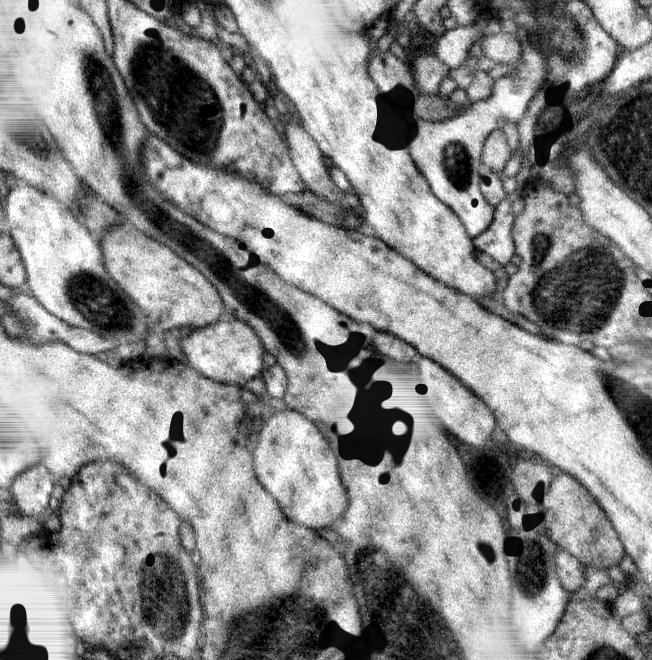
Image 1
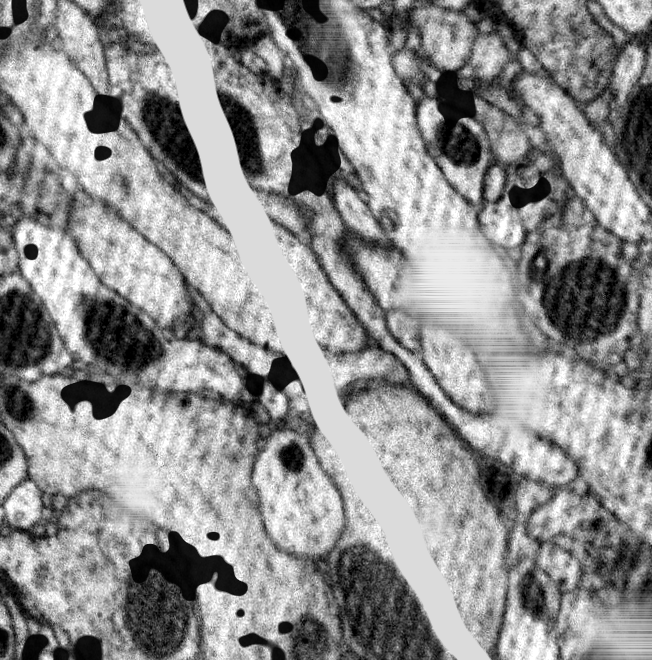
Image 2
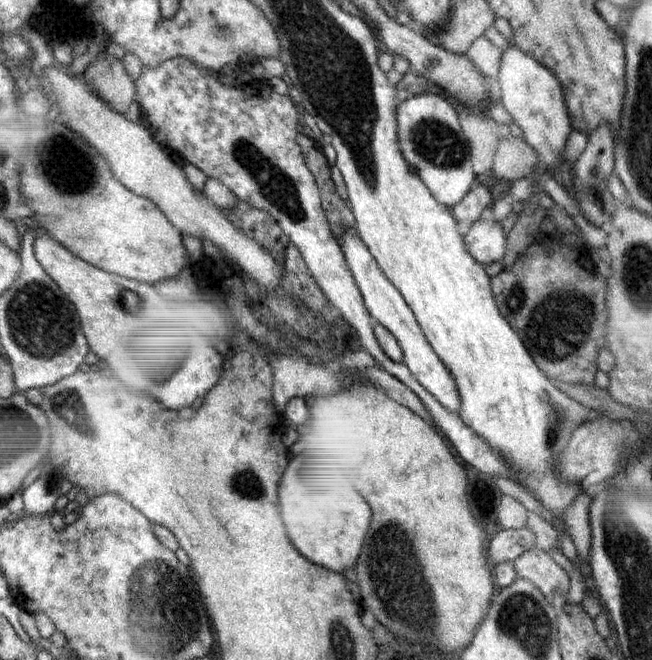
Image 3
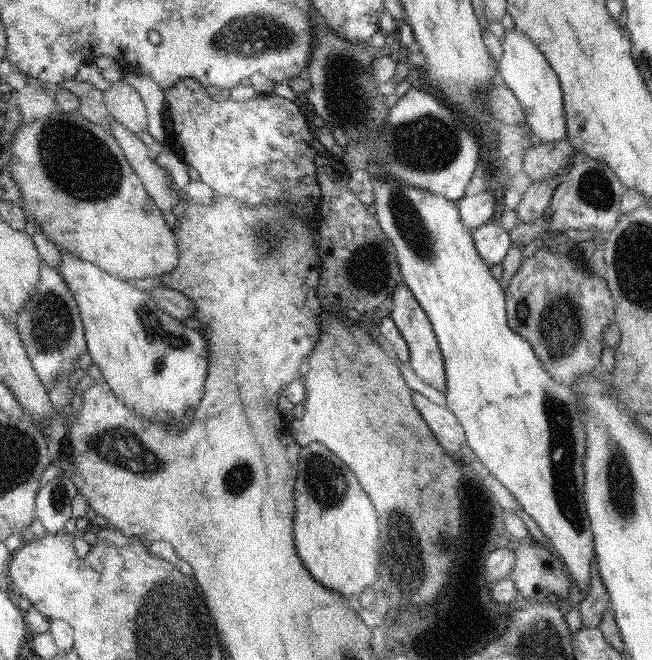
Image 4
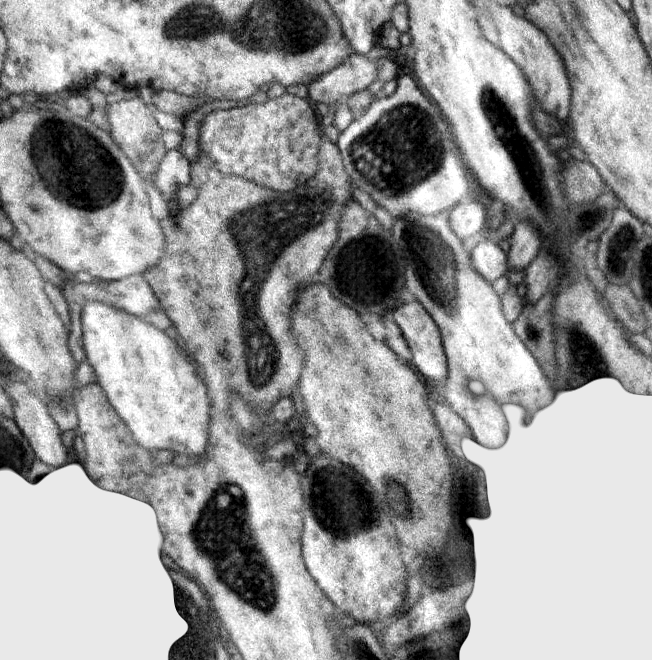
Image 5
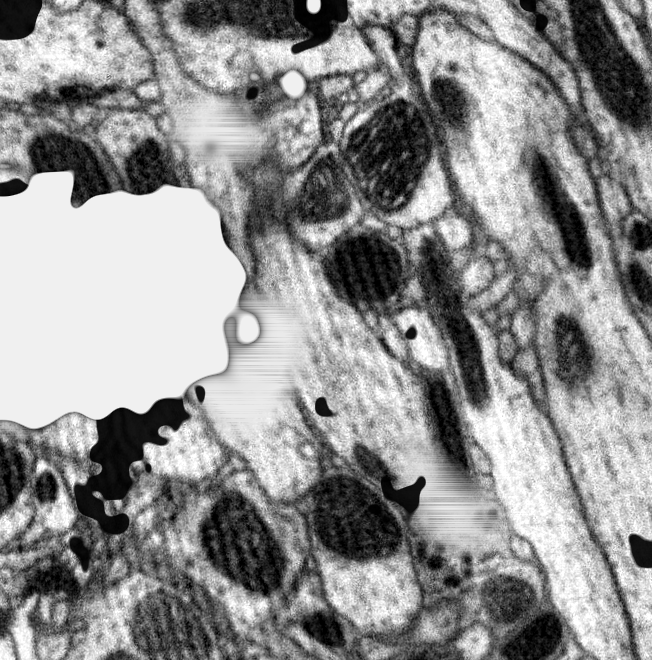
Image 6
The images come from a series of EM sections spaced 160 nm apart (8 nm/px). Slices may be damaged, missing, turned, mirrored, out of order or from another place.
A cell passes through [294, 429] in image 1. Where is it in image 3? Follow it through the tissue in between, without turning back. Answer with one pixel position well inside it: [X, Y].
[327, 521]

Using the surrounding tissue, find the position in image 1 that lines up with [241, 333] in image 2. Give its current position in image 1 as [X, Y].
[255, 324]

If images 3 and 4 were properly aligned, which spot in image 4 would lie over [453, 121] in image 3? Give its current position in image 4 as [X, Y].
[461, 121]

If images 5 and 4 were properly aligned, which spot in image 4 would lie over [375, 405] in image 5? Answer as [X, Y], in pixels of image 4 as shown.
[378, 406]

